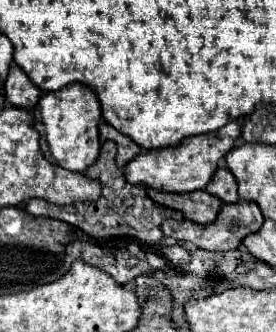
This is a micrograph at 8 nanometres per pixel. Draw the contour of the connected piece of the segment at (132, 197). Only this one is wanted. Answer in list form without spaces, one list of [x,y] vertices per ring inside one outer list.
[[[106,140],[102,144],[98,160],[86,170],[88,178],[98,178],[102,182],[102,196],[96,202],[78,202],[78,204],[68,204],[68,206],[56,206],[50,204],[42,198],[32,198],[26,204],[26,210],[34,216],[48,216],[56,218],[62,222],[68,222],[92,238],[106,240],[106,238],[118,238],[118,236],[132,236],[138,238],[146,244],[156,244],[164,238],[162,234],[162,222],[166,218],[178,218],[180,212],[174,212],[166,206],[156,204],[154,200],[148,198],[148,186],[146,184],[130,184],[124,178],[124,172],[116,166],[116,144],[112,140]]]

